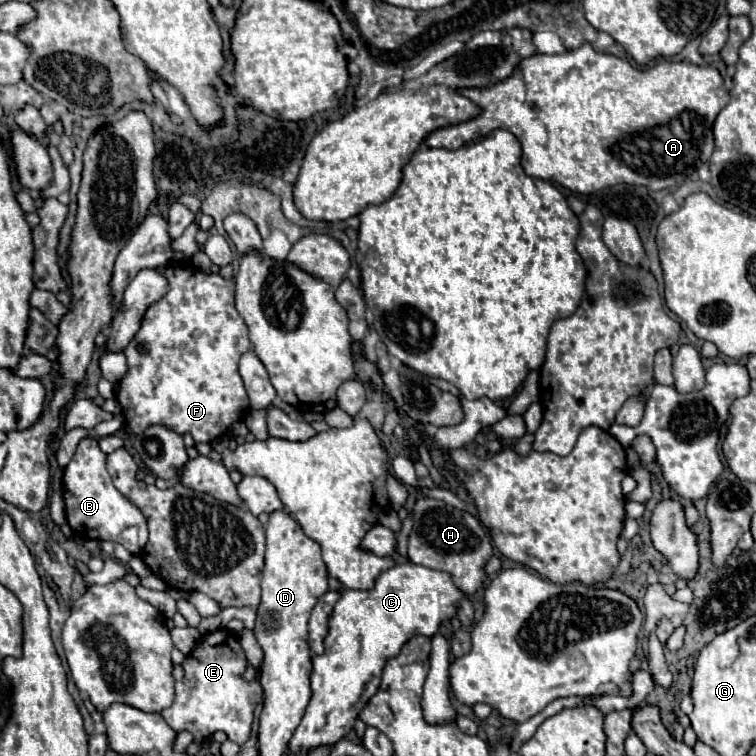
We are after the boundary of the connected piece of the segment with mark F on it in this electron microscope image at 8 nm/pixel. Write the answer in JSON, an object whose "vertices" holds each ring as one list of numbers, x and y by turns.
{"vertices":[[189,260,173,266,159,266,159,272,167,278,169,290,159,302,147,308,139,332,125,350,127,374,119,382,117,400,123,408,127,426,135,434,141,434,149,424,161,424,177,434,189,432,197,444,213,442,225,434,233,422,249,414,249,396,237,372,237,364,241,354,251,348,251,342,247,338,247,324,233,306,235,282,225,280,221,274,207,274]]}

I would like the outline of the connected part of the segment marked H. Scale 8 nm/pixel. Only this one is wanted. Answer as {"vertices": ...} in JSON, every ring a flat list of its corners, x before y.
{"vertices":[[419,498,413,508,413,532,409,534,409,560,413,564,421,564,433,570,443,570,449,572,455,580,455,584,465,592,465,594,475,594,483,588,483,582,487,580,485,566,489,558,493,556,493,546,487,530,475,516,469,512,455,510,453,506,447,506,441,500,433,498]]}

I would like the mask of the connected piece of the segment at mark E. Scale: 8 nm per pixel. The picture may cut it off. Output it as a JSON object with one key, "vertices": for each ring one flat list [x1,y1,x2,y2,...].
{"vertices":[[215,630,201,636,199,644,183,660,185,676,175,682,175,702,161,712,163,720,175,732,191,732,193,742,205,742,213,732,221,730,229,740,243,744,251,734,255,702,263,696,259,680,245,680,247,658,229,630]]}

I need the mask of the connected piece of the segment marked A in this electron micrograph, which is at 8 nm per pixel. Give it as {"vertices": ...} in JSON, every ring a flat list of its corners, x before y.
{"vertices":[[583,44,565,54,535,54,525,58,521,66,493,88,461,90,467,98,483,108,479,118,469,122,435,130,425,144,431,148,461,148,489,130,503,128,515,134,521,142,521,164,527,176,543,178,561,184,579,194,593,194,613,184,647,186,649,190,665,190,683,184,701,164,705,164,715,148,713,122,731,100,729,90,713,66,699,66,691,62,659,60,653,66,631,66,611,54,601,54]]}

